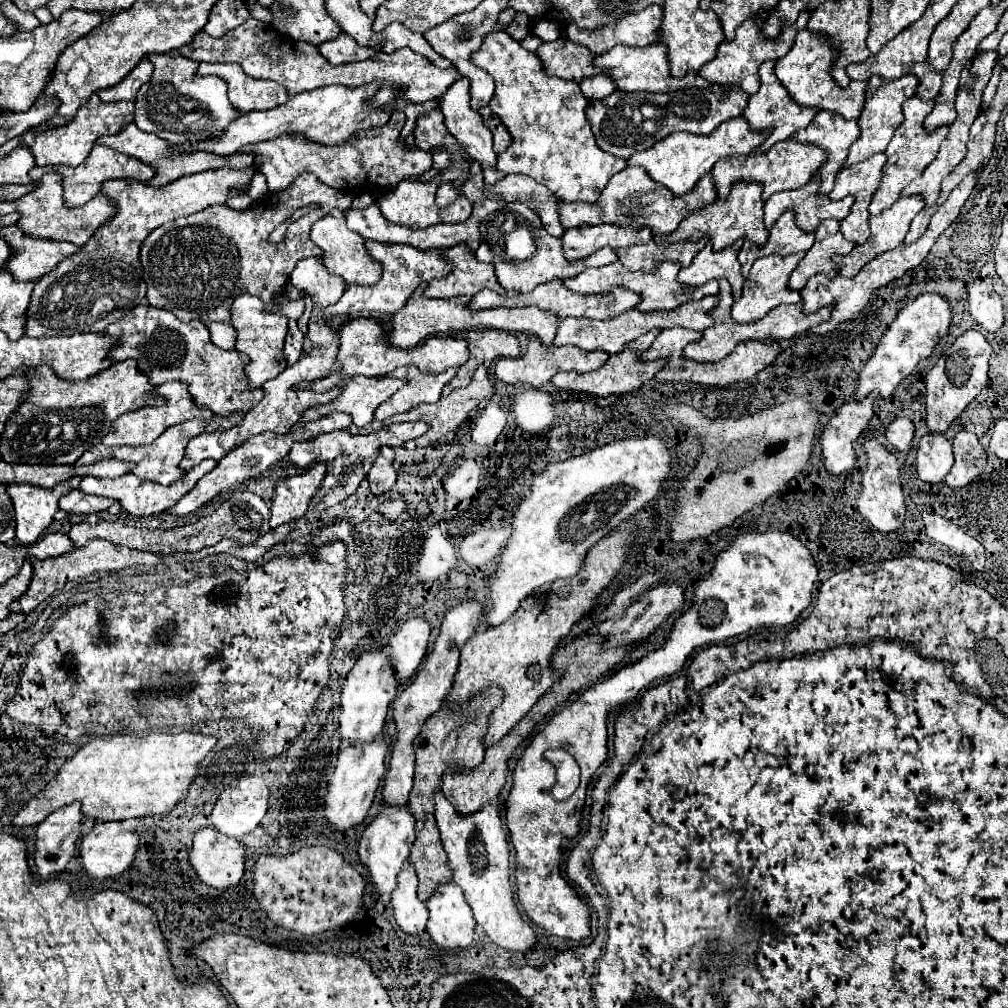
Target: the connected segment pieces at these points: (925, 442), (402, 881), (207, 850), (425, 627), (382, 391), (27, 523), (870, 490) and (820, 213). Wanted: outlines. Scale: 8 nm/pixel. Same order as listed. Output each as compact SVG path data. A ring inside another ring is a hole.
M925 435L917 449L915 469L927 483L943 483L953 465L953 445L943 435Z
M407 861L397 875L397 887L391 897L391 905L395 909L397 925L409 933L419 935L427 925L427 907L417 899L417 873L415 867Z
M205 827L195 833L189 861L197 877L211 887L229 889L237 885L245 873L245 845L237 839L215 833Z
M413 617L389 641L389 657L399 681L409 679L423 661L429 645L431 627L427 619Z
M341 374L335 377L326 377L329 383L328 389L339 387L341 393L339 397L331 403L329 409L333 411L343 411L351 415L353 423L357 427L363 427L373 421L373 411L387 401L399 387L403 387L407 381L405 379L395 379L395 377L383 377L383 379L367 379L367 377L347 377Z
M63 481L53 489L41 489L33 485L9 485L7 495L15 507L17 523L23 523L23 539L25 545L31 545L39 539L43 529L49 527L53 515L57 513L57 501L71 491L71 483Z
M869 439L863 443L865 451L867 451L867 471L863 473L863 487L857 499L857 507L859 513L879 531L889 533L889 531L897 531L903 521L905 521L905 497L903 497L903 489L901 489L901 481L899 481L899 461L897 457L885 449L881 443L877 443L875 439Z
M811 179L805 187L797 191L783 191L773 195L769 201L765 201L765 227L771 229L775 221L785 213L795 213L795 223L803 227L803 231L815 231L823 219L845 219L853 197L845 197L841 201L831 201L825 195L817 197L817 179Z

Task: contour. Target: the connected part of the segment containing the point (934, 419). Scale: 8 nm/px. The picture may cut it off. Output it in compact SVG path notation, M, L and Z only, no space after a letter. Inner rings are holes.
M975 329L965 331L957 341L943 353L943 357L933 365L925 377L927 385L927 427L931 433L945 433L949 425L965 411L965 407L979 395L987 383L991 345Z

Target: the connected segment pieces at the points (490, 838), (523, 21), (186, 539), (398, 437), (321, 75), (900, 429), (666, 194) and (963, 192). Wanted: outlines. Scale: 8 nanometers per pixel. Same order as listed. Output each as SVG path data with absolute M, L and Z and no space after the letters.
M441 789L435 791L435 803L435 819L449 857L453 881L463 889L477 923L483 927L489 939L503 949L531 949L535 945L535 931L527 921L521 919L513 903L513 891L509 883L509 847L497 805L485 805L481 811L457 815L455 807L443 797Z
M517 12L515 19L508 25L506 32L520 42L530 33L530 21L525 13Z
M263 473L257 479L243 481L239 485L233 485L225 493L219 493L211 503L199 507L193 513L187 515L169 515L171 527L169 529L141 529L131 525L119 525L111 521L81 521L71 525L69 539L73 541L73 547L83 547L89 539L105 539L111 543L135 547L141 551L157 553L157 555L169 555L169 553L195 553L207 545L219 543L223 537L235 539L239 543L253 543L259 539L259 535L265 535L271 531L269 527L269 495L273 491L273 475Z
M423 421L419 423L399 423L399 425L389 425L385 427L387 433L389 433L389 439L387 443L405 443L409 439L417 439L421 437L423 433L427 433L427 425Z
M249 17L243 25L233 29L231 33L225 33L223 37L211 37L205 31L199 31L191 45L185 45L183 49L175 49L179 55L205 61L205 63L239 63L243 71L249 77L257 79L271 79L277 81L287 89L289 97L295 97L303 91L319 89L323 85L349 85L359 87L371 81L383 83L379 87L379 93L375 93L375 105L389 105L397 99L403 101L431 101L439 99L445 89L457 81L459 71L455 67L451 69L437 69L431 65L425 57L413 53L411 49L397 49L393 53L375 53L375 57L359 61L359 63L345 63L345 65L331 65L315 45L303 43L303 41L291 41L289 37L279 35L269 23L263 23L259 19Z
M899 417L895 419L889 427L887 427L887 441L901 453L907 453L913 445L913 437L915 437L915 425L911 419L907 417Z
M627 167L611 177L603 193L595 203L565 203L559 199L559 219L565 229L577 227L577 225L601 225L611 223L619 227L649 227L653 235L657 233L671 233L679 227L679 223L687 217L687 213L693 213L695 209L703 209L705 205L711 205L717 199L713 179L707 173L701 177L691 193L685 197L675 197L667 187L655 183L649 179L649 175L641 167Z
M979 175L967 177L957 189L953 189L951 197L949 197L949 199L937 209L937 213L931 217L931 223L929 223L927 231L925 231L913 245L909 245L909 247L897 247L897 249L891 249L891 251L881 253L879 257L875 257L873 261L869 261L853 279L845 279L845 277L827 279L827 277L821 275L821 273L817 273L815 277L811 277L811 279L807 281L807 285L799 291L799 293L801 293L801 299L803 299L803 313L809 315L809 313L815 313L815 311L821 309L821 307L831 307L831 317L829 317L827 323L821 323L819 326L812 328L810 332L825 335L825 333L835 331L841 323L853 321L855 317L859 317L859 315L863 313L863 309L867 307L869 299L875 295L877 289L881 289L881 287L885 287L887 283L899 279L899 277L905 275L909 269L915 269L917 265L921 265L923 259L927 257L929 249L935 245L937 237L957 219L959 209L963 207L965 199L969 197L969 193L971 193L971 189L977 185L977 181L979 181Z

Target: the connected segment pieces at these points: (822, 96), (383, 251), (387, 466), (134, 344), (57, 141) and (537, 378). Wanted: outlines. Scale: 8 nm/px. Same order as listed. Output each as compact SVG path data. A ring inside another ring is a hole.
M803 29L797 33L797 39L795 39L795 45L791 47L791 51L777 61L775 75L783 83L787 83L787 71L783 67L789 67L789 97L795 97L795 103L799 103L801 107L839 113L845 119L857 119L863 109L867 83L851 81L847 89L837 87L829 75L831 63L835 59L835 53L831 53L831 51L835 51L835 49L827 43L827 37L823 37L823 35L817 37L809 29Z
M365 239L365 249L369 251L371 259L375 259L381 269L383 275L379 279L379 283L371 285L371 287L361 287L361 285L345 285L343 297L335 303L329 305L323 313L325 317L335 317L335 315L355 315L361 311L377 311L377 313L395 313L397 309L401 309L405 305L405 301L409 299L409 295L415 291L415 287L419 283L423 283L425 279L439 279L445 277L451 271L451 265L447 261L443 261L443 257L439 257L439 273L437 273L437 253L435 251L419 251L419 249L411 249L411 245L383 245L379 241L373 239ZM413 257L427 257L427 277L423 277L425 269L423 265L413 259Z
M381 447L381 453L377 455L371 471L367 473L369 489L373 495L381 495L389 491L397 481L397 471L393 467L393 449Z
M137 305L119 321L109 323L103 335L117 341L117 345L109 351L111 363L135 359L139 371L147 375L153 387L165 381L187 383L193 403L213 411L215 417L231 417L237 411L247 413L263 399L263 387L249 387L245 375L247 355L213 345L209 329L201 321L183 323L169 311L155 309L151 305Z
M93 93L87 101L87 105L83 105L83 109L79 109L79 113L73 117L73 121L69 125L57 127L57 129L49 129L45 133L23 133L21 135L21 145L29 147L29 151L35 157L35 165L37 167L45 167L45 165L65 165L65 167L77 167L85 161L85 157L89 155L89 151L95 145L95 139L101 135L111 135L117 133L123 125L133 121L133 103L129 101L119 101L119 103L103 103L97 93Z
M529 341L529 349L525 355L521 355L519 359L499 359L495 365L495 379L507 383L507 385L517 385L517 383L527 383L531 387L543 387L547 381L551 381L551 377L557 371L577 371L577 373L587 373L593 369L599 369L605 361L607 361L607 353L605 351L583 351L579 347L573 345L565 345L565 347L551 347L547 349L547 353L543 351L545 347L537 341Z

